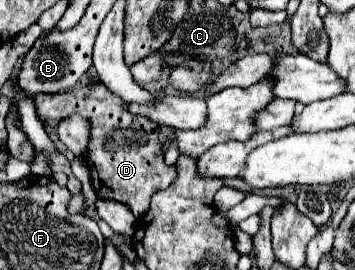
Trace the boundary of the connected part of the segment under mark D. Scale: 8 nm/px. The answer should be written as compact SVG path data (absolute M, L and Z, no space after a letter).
M100 83L92 89L76 87L72 91L54 93L54 95L40 93L40 95L36 95L36 107L38 107L38 117L42 121L48 121L52 127L56 127L62 117L68 117L72 113L80 113L86 119L90 119L92 139L90 139L90 153L88 153L86 163L88 163L88 169L90 169L90 175L92 175L92 185L94 185L96 193L102 195L102 199L114 199L114 201L128 205L130 211L138 219L148 211L150 195L160 191L160 189L166 189L170 183L176 181L176 165L166 165L166 161L164 161L164 147L160 147L160 131L158 131L156 123L152 123L150 119L144 119L142 115L132 115L124 107L124 101L114 97Z

